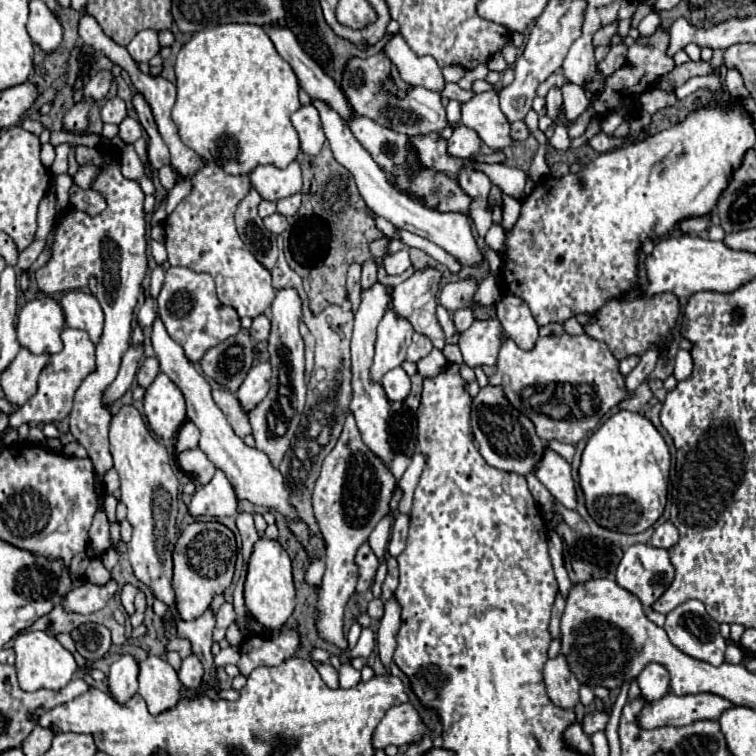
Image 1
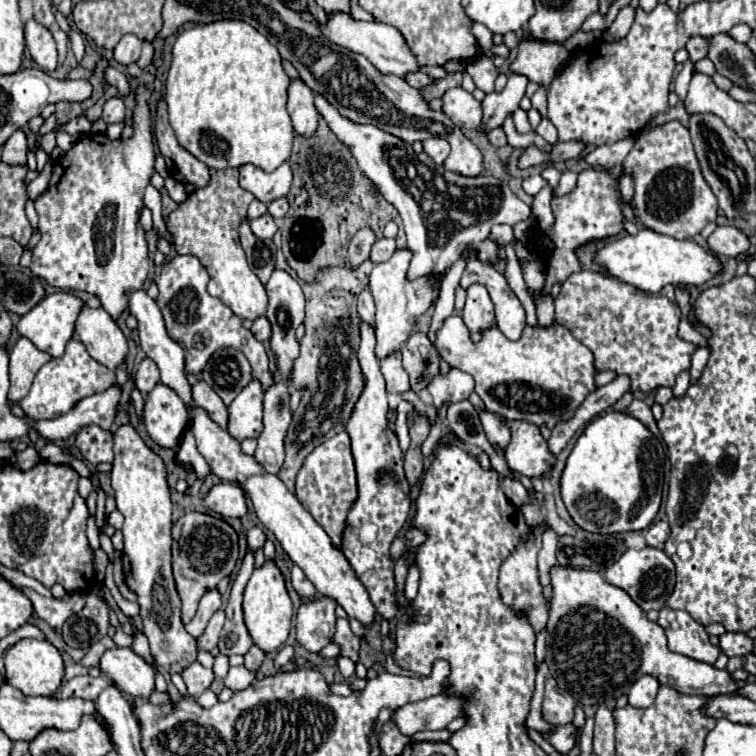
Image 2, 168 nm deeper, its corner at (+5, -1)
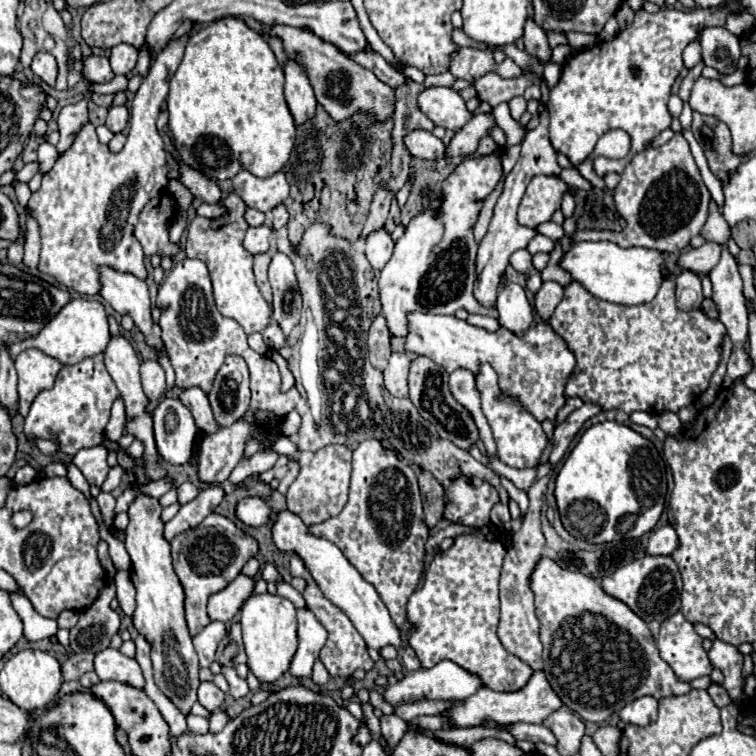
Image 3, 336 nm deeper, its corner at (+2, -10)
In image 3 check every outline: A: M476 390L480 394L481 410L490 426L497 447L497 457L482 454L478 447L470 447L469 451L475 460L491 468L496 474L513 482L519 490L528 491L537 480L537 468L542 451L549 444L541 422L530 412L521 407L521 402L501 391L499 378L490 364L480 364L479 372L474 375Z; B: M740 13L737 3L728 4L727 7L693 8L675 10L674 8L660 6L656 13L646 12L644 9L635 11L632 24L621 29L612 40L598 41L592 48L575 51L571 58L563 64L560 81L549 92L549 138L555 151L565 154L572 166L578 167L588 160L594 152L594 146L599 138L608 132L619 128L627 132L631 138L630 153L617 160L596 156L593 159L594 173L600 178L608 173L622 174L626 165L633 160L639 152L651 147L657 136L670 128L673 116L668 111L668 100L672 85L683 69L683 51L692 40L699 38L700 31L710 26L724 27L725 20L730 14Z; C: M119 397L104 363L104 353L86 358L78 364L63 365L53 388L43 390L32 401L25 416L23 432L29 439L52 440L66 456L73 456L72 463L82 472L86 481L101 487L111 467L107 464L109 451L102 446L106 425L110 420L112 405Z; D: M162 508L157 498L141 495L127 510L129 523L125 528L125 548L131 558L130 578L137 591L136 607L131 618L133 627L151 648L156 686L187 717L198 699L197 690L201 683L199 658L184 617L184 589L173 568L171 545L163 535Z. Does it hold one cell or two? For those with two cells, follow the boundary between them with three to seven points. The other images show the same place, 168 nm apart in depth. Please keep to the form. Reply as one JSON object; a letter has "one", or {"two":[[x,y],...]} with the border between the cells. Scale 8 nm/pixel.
{"A":{"two":[[497,456],[501,461],[512,467],[522,468],[537,465]]},"B":"one","C":{"two":[[101,445],[82,447],[74,456]]},"D":"one"}

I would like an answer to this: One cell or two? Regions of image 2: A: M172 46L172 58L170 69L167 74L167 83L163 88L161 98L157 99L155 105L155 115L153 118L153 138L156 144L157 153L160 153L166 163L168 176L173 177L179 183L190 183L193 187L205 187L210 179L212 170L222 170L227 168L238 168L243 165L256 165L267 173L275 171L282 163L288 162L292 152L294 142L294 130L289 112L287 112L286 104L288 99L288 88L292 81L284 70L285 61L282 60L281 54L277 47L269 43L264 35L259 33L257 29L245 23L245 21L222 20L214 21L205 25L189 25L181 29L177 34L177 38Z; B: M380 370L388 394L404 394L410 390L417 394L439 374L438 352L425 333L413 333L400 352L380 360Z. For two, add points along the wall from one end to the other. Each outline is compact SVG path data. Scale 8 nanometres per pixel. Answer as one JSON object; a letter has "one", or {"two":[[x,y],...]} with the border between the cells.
{"A":{"two":[[163,97],[167,106],[167,120],[176,140],[198,158],[210,171]]},"B":{"two":[[400,351],[401,366],[408,376],[411,389]]}}

